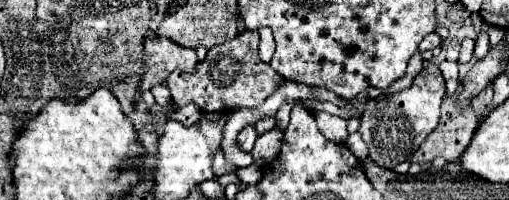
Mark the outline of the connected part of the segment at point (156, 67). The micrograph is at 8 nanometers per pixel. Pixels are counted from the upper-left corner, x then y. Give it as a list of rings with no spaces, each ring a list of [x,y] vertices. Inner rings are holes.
[[[148,34],[146,52],[144,52],[144,80],[142,90],[150,90],[156,84],[162,84],[176,68],[188,74],[196,72],[196,52],[178,44],[172,44],[168,38]]]

